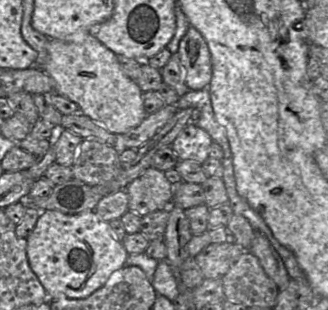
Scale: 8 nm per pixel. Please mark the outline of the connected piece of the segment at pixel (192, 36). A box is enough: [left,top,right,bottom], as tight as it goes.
[174,26,212,90]

